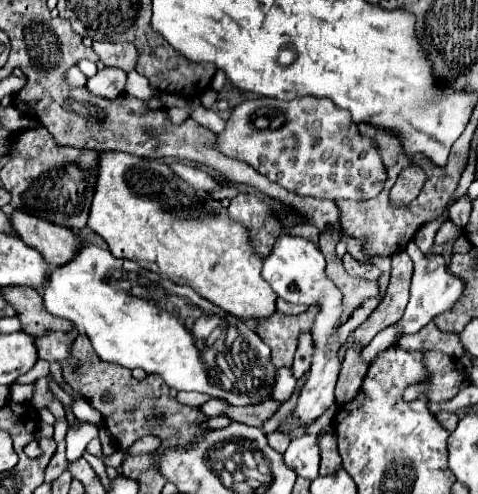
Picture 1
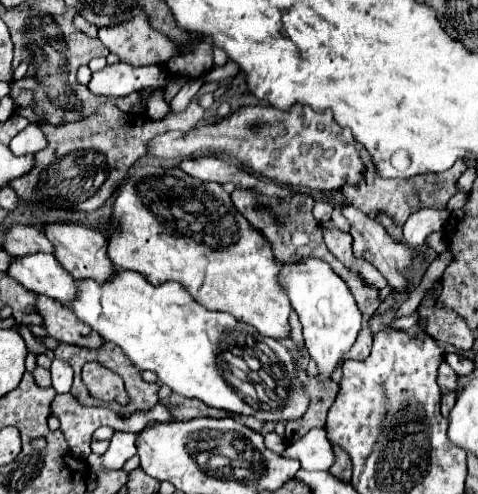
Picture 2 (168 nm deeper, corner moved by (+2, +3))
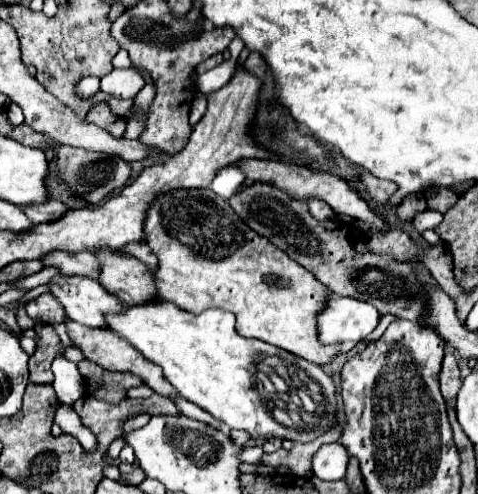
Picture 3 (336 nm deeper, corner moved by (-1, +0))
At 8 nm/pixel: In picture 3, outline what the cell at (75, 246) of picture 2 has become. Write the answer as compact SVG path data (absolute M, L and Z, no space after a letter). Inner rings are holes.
M111 249L97 251L97 259L103 267L99 283L125 305L145 303L145 299L159 299L153 271L139 259Z

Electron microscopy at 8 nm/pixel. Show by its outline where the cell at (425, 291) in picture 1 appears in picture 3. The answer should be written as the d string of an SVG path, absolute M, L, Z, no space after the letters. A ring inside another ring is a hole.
M425 209L425 211L421 211L421 213L417 213L415 215L415 229L419 231L419 233L423 233L425 229L435 229L439 223L443 221L443 215L439 213L439 211L433 211L433 209Z

